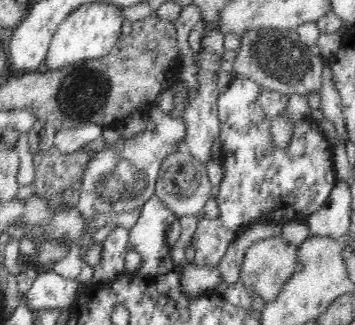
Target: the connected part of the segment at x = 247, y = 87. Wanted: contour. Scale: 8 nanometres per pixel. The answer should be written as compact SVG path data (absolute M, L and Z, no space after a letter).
M236 79L218 97L218 158L223 168L223 179L216 199L220 212L215 218L199 218L190 241L195 248L194 265L218 267L232 240L255 222L304 220L323 205L335 187L338 180L334 170L333 145L321 130L318 115L294 124L288 146L274 146L271 120L285 113L287 97L277 91L262 90L256 81L246 80L246 84L238 84Z

